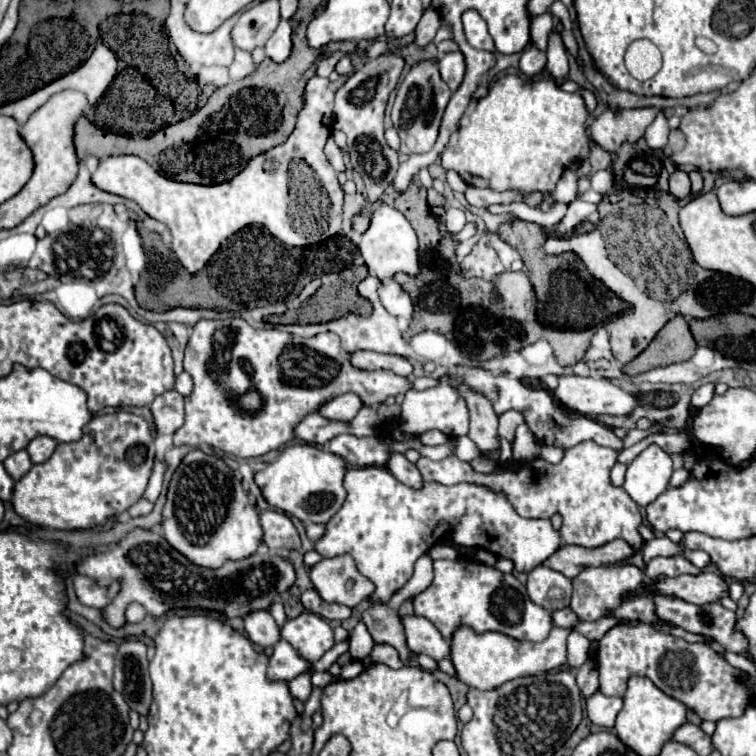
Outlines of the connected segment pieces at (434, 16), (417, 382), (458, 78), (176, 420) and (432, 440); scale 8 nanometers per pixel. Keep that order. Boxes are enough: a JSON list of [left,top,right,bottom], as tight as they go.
[[415,6,443,46],[407,374,433,390],[439,50,465,92],[151,390,185,434],[421,430,445,446]]

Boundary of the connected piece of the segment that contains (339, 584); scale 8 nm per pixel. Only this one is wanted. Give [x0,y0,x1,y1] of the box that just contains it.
[311,556,375,608]

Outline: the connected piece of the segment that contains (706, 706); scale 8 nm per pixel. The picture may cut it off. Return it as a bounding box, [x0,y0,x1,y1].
[597,624,753,722]

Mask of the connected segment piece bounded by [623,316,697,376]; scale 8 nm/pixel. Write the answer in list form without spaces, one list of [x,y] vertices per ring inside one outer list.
[[[675,316],[659,330],[655,340],[635,360],[631,360],[631,364],[623,366],[623,372],[629,376],[637,376],[651,368],[685,362],[695,354],[695,348],[697,344],[689,332],[685,318]]]

